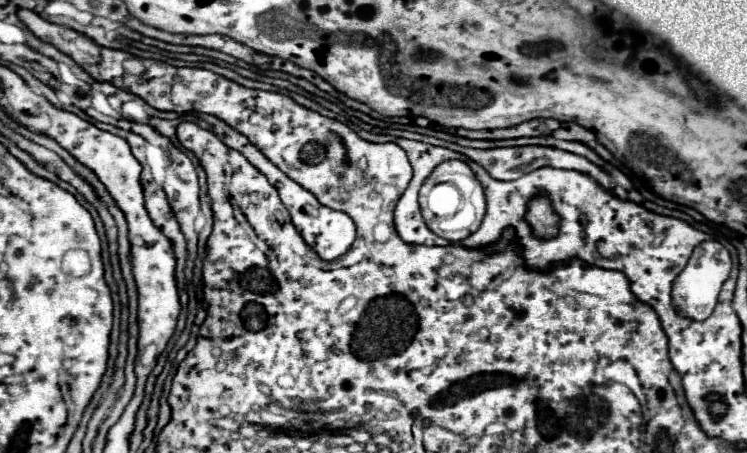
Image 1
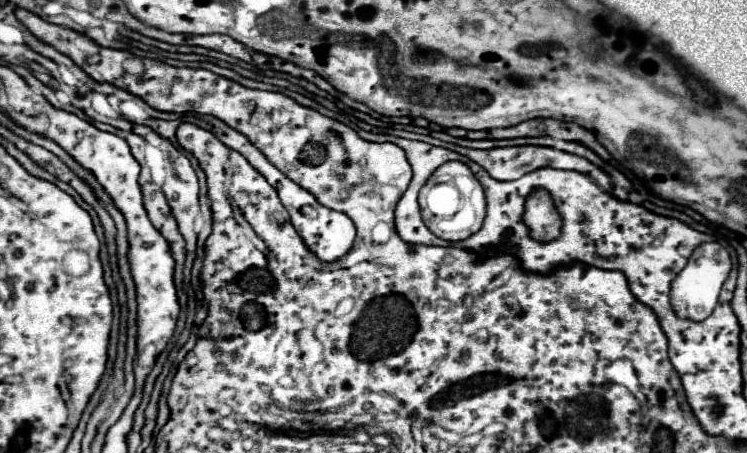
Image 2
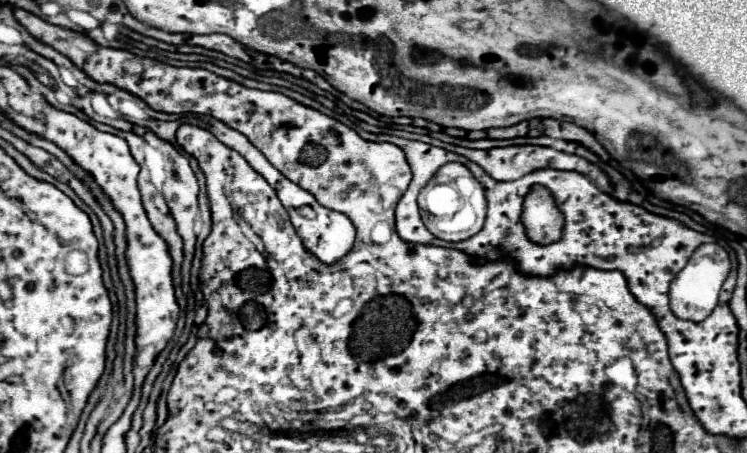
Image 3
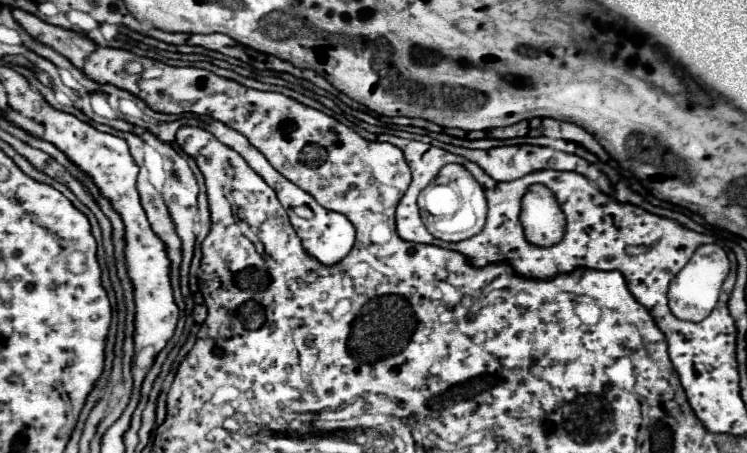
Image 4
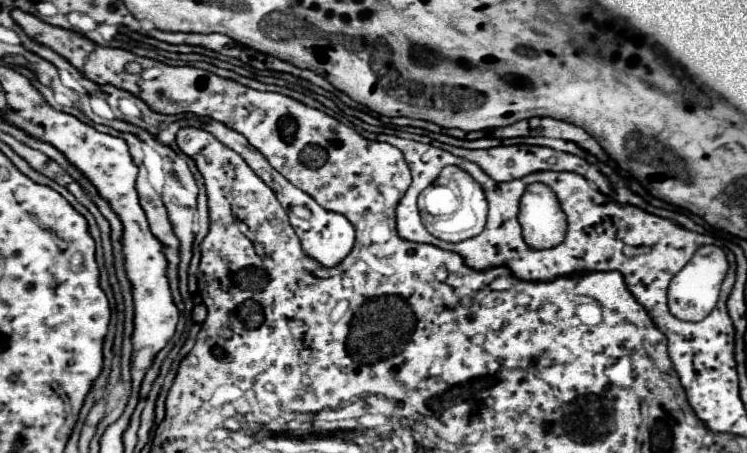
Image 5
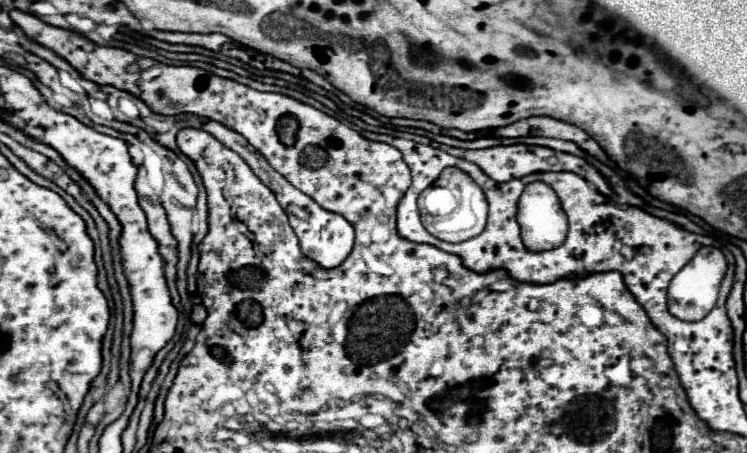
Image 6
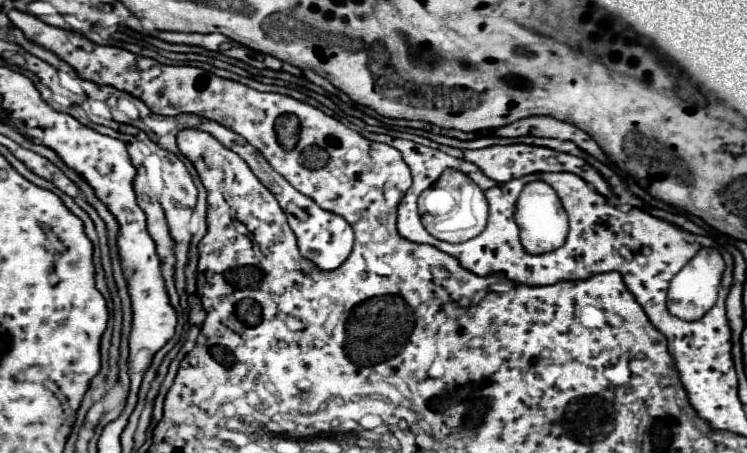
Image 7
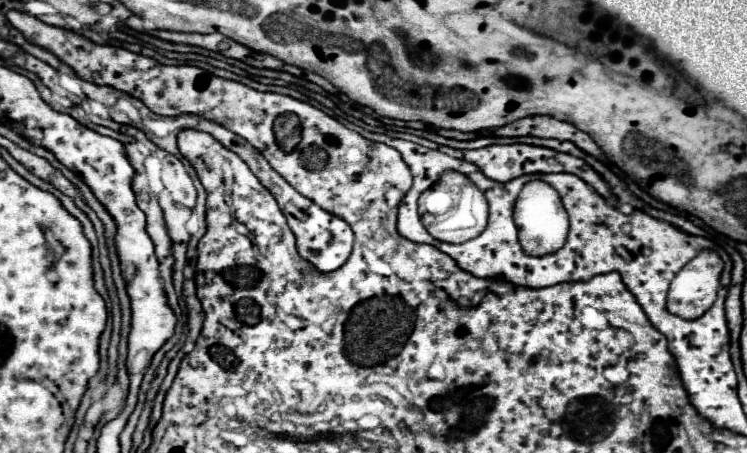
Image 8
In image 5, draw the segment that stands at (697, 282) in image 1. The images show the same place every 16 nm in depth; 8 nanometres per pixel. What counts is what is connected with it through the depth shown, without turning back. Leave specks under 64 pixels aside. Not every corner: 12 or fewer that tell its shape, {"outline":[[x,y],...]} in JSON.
{"outline":[[700,246],[668,288],[670,312],[700,322],[715,308],[728,258]]}

